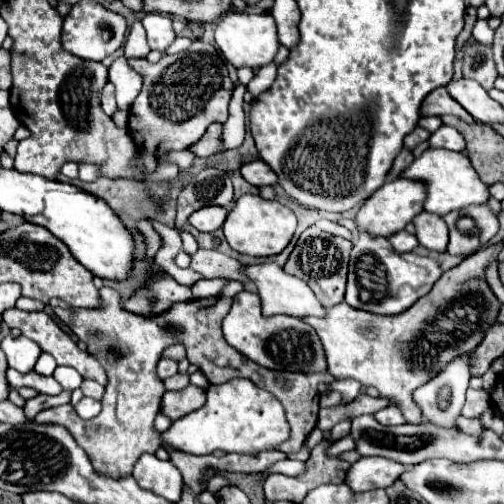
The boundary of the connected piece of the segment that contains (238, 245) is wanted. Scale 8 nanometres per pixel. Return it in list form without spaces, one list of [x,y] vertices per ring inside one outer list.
[[[242,195],[228,213],[222,229],[234,251],[252,257],[272,257],[282,253],[292,241],[296,231],[296,215],[278,201],[264,201],[258,195]]]

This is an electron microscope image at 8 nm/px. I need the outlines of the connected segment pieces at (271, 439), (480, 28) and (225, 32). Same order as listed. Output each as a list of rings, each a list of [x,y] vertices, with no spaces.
[[[230,379],[222,385],[210,385],[206,395],[208,399],[202,409],[174,421],[170,429],[160,435],[162,447],[172,447],[194,455],[208,455],[216,449],[226,453],[258,453],[264,449],[276,449],[288,439],[290,427],[280,401],[248,379]]]
[[[478,19],[476,25],[474,25],[474,29],[472,29],[472,35],[474,35],[476,41],[490,45],[490,27],[488,27],[488,19]]]
[[[226,13],[224,19],[216,23],[216,45],[220,47],[222,55],[226,57],[228,63],[234,67],[252,67],[258,69],[266,63],[270,63],[278,51],[278,39],[276,39],[276,29],[274,29],[274,19],[270,13]]]

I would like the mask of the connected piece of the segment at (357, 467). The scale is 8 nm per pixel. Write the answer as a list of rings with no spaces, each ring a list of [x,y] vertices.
[[[360,457],[346,475],[346,485],[352,491],[370,491],[370,489],[386,489],[390,487],[406,467],[402,463],[382,457]]]

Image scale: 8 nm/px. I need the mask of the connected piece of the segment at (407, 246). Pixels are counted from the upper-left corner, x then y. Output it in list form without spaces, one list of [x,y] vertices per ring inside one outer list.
[[[400,231],[398,235],[388,237],[388,239],[390,239],[390,243],[394,245],[396,251],[412,251],[412,249],[418,245],[416,235],[410,235],[410,233],[406,233],[406,231]]]

